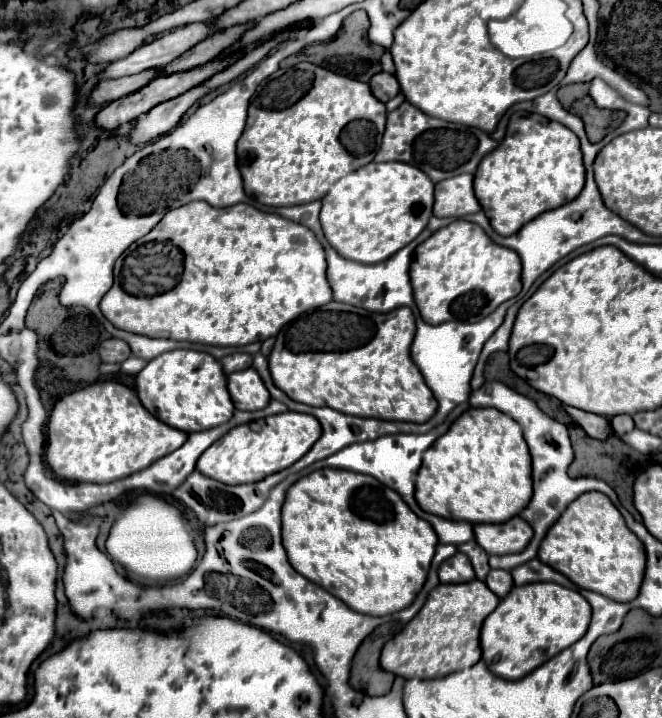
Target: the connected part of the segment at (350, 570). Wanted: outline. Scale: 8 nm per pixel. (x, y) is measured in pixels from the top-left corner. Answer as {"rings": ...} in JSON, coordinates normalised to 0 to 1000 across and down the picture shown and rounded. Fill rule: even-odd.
{"rings":[[[483,653],[450,667],[426,703],[426,759],[438,787],[538,854],[580,859],[622,843],[644,809],[662,748],[571,667]]]}

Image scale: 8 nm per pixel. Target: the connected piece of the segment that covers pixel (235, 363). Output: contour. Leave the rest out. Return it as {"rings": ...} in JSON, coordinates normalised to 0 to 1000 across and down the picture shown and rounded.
{"rings":[[[350,492],[350,494],[341,494],[332,500],[335,506],[335,514],[341,522],[353,519],[353,517],[366,517],[366,514],[375,514],[381,508],[381,494],[375,492]]]}

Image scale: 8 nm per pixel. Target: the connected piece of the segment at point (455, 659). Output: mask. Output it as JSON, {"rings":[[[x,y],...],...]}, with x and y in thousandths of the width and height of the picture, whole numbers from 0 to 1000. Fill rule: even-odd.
{"rings":[[[713,806],[692,815],[662,815],[650,823],[634,854],[589,893],[583,893],[574,929],[610,946],[656,946],[713,929],[728,915],[725,873],[740,851],[749,848],[752,831],[737,823],[731,809]]]}

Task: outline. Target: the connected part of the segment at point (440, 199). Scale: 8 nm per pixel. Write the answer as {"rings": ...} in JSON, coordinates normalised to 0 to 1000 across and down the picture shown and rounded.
{"rings":[[[689,244],[686,249],[671,249],[668,255],[659,258],[656,263],[656,299],[659,302],[701,302],[710,297],[722,297],[722,277],[716,277],[716,263],[713,263],[713,244]]]}

